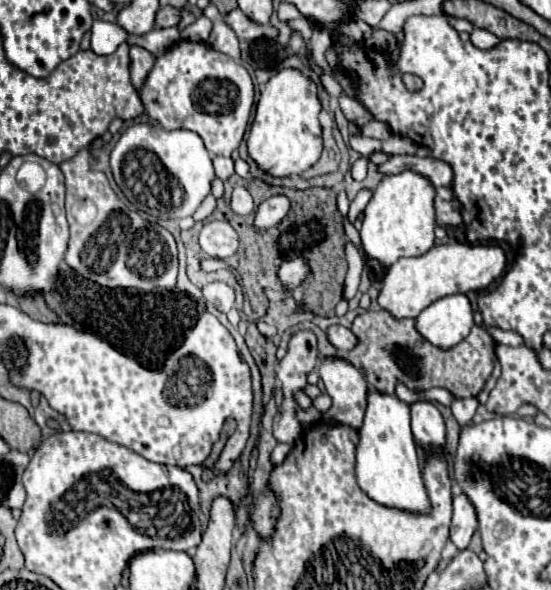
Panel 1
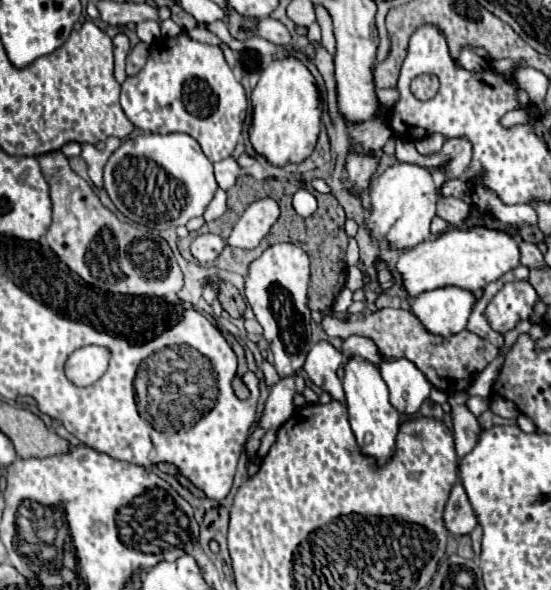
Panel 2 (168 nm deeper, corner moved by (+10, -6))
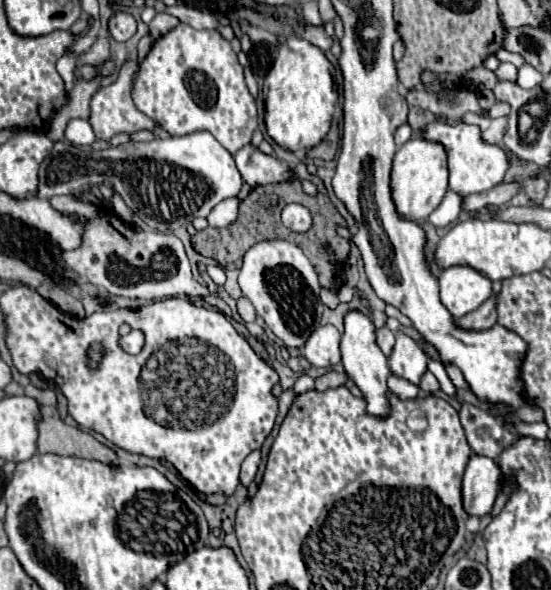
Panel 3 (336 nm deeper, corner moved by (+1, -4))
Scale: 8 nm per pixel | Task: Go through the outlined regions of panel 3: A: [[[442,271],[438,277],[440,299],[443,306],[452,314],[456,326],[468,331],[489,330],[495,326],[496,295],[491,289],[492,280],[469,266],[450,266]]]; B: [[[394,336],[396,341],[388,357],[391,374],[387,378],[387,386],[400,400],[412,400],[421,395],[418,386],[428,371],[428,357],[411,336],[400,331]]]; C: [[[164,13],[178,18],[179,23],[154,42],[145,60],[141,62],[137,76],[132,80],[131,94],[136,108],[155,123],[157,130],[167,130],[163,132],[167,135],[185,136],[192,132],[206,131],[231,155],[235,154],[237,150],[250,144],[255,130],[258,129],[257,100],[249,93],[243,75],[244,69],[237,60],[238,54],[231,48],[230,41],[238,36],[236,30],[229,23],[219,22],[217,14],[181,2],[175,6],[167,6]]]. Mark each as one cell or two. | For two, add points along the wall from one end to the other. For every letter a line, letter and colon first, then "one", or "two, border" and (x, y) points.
A: two, border (494, 295), (491, 295), (474, 310), (465, 313), (455, 320)
B: two, border (391, 374), (407, 379), (417, 386)
C: two, border (179, 22), (183, 21), (196, 28), (215, 29), (223, 37), (230, 40)

